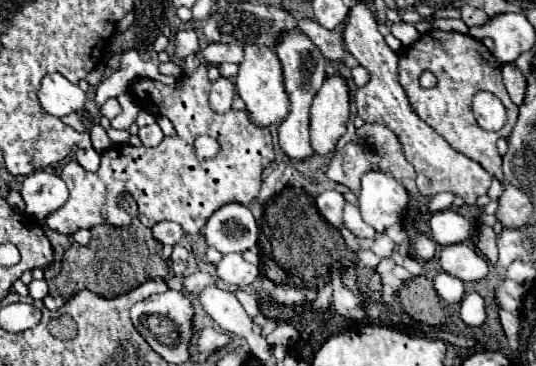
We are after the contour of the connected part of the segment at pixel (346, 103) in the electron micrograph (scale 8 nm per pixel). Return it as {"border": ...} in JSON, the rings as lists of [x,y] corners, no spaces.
{"border":[[[330,74],[324,80],[324,86],[314,96],[310,106],[310,142],[316,154],[330,154],[336,148],[338,138],[346,132],[346,122],[350,116],[350,88],[340,74]]]}

